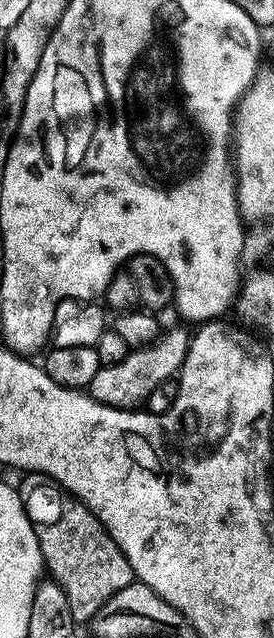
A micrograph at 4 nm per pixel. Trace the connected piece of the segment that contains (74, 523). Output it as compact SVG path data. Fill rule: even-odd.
M26 474L21 478L22 505L40 542L45 571L49 579L55 580L60 590L64 590L74 621L90 620L105 609L112 594L135 583L132 566L128 566L128 558L124 558L120 546L116 546L106 527L88 506L81 504L49 476Z

